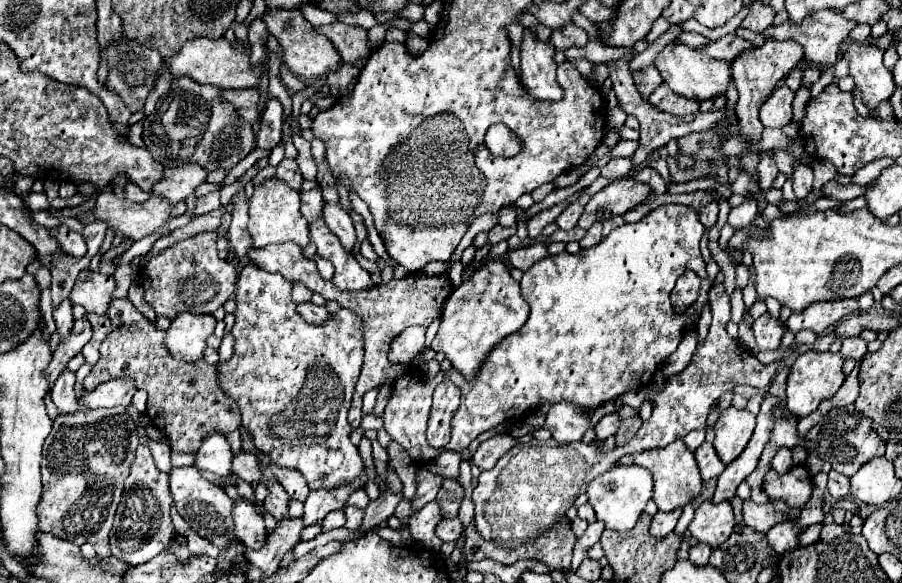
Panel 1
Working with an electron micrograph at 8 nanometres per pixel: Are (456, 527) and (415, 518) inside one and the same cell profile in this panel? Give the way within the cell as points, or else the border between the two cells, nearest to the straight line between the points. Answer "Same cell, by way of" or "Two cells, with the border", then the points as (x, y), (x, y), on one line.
Two cells, with the border (443, 518), (439, 522), (439, 525), (436, 527), (435, 534), (436, 537), (439, 537), (444, 542)

